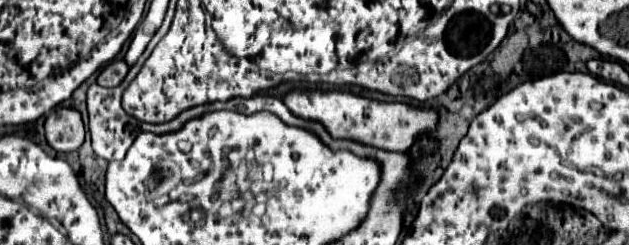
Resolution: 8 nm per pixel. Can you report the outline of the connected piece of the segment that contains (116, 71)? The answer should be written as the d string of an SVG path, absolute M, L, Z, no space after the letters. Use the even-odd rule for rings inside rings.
M115 60L101 70L101 74L97 76L97 84L105 86L105 88L113 88L113 86L121 84L121 80L125 78L127 72L129 72L129 66L123 60Z

